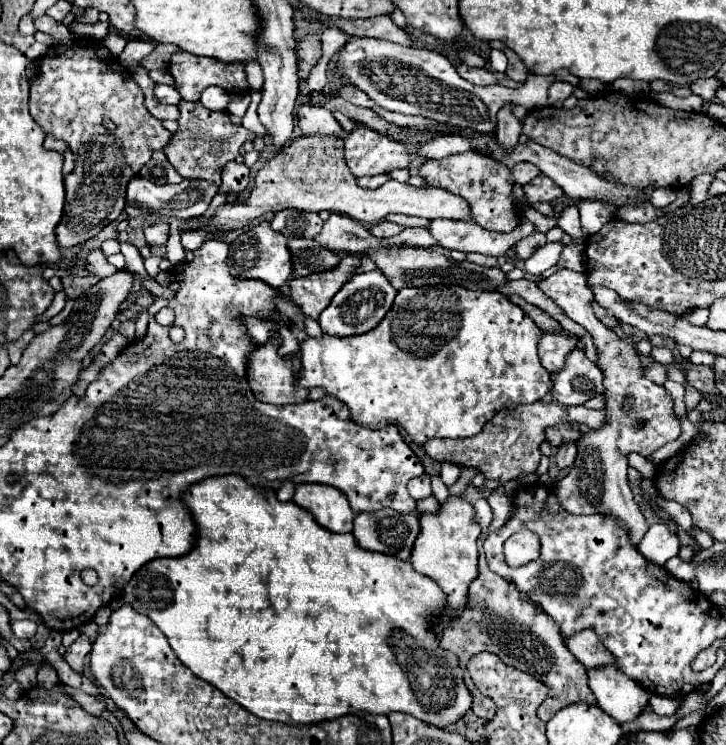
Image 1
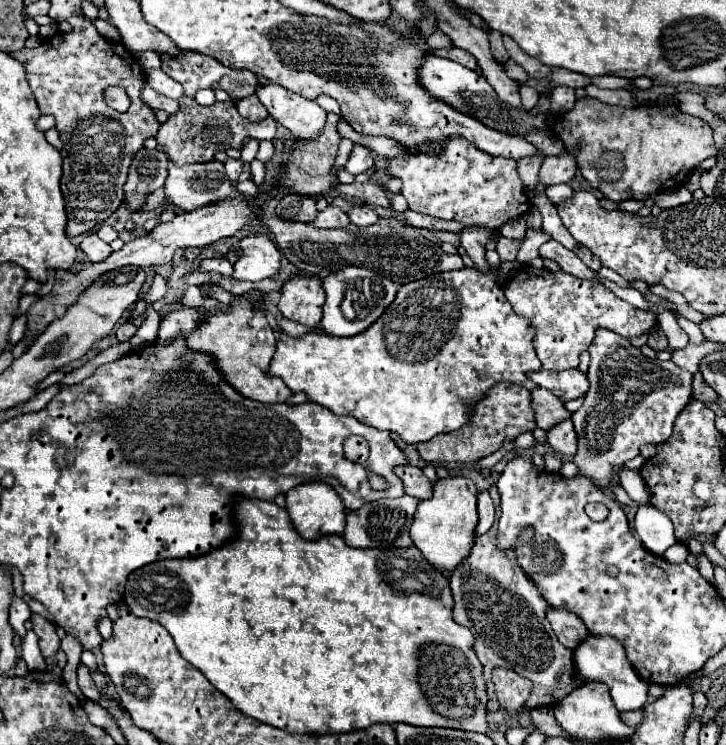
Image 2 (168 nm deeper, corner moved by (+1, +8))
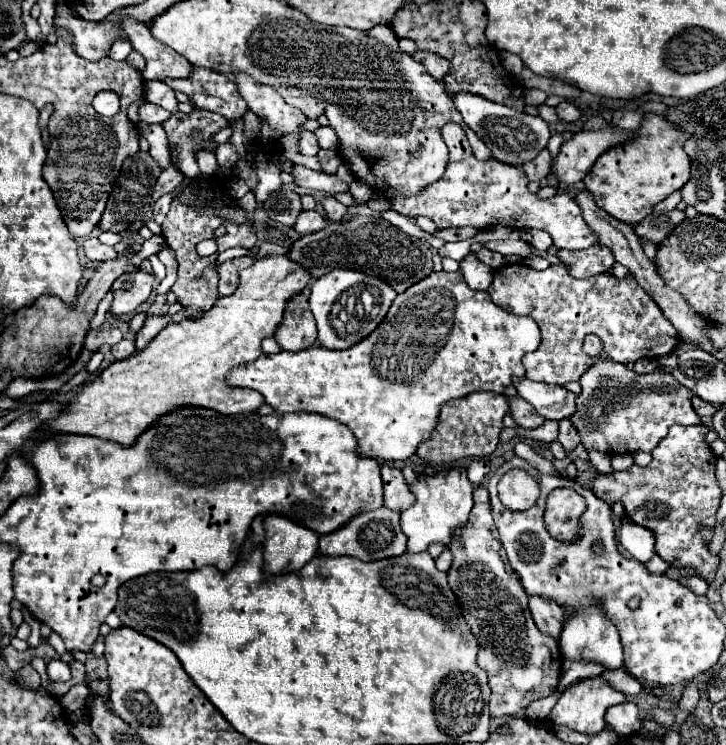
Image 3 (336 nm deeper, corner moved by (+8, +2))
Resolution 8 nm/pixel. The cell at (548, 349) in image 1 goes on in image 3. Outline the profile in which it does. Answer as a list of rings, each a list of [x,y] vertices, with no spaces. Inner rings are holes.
[[[515,263],[515,265],[497,269],[487,293],[491,295],[491,301],[497,307],[511,311],[515,315],[529,315],[539,325],[541,337],[543,337],[541,345],[537,351],[527,353],[523,359],[523,365],[527,371],[525,377],[533,381],[553,383],[561,387],[565,387],[569,381],[579,381],[585,369],[593,365],[593,359],[587,353],[583,353],[583,341],[589,333],[597,335],[603,341],[603,353],[601,353],[603,359],[625,363],[625,365],[635,363],[637,359],[643,359],[643,357],[649,357],[649,359],[663,357],[675,351],[677,343],[681,343],[675,327],[669,323],[669,319],[665,319],[657,303],[653,303],[653,299],[643,291],[643,287],[639,287],[639,283],[633,279],[631,273],[625,279],[617,279],[613,273],[601,273],[589,279],[573,279],[563,265],[551,265],[545,271],[535,271],[523,263]]]

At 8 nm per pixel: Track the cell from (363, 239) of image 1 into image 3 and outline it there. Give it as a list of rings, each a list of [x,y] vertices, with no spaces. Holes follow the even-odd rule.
[[[311,209],[311,211],[301,211],[293,229],[299,235],[307,235],[307,233],[313,233],[313,231],[321,231],[325,225],[327,225],[327,219],[321,213],[317,213],[315,209]]]

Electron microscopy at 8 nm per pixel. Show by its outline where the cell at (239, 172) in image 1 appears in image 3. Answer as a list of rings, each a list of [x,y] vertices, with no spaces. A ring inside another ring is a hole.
[[[199,151],[197,153],[197,165],[201,169],[201,175],[213,175],[219,167],[213,151]]]

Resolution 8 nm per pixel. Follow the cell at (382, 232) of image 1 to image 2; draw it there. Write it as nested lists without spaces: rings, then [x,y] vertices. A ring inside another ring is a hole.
[[[354,207],[350,213],[348,213],[350,221],[356,225],[356,227],[368,227],[368,225],[374,225],[374,221],[378,221],[378,213],[372,209],[372,207]]]

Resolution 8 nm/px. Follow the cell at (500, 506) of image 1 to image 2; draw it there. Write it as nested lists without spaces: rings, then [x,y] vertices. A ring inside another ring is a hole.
[[[492,485],[490,497],[494,501],[496,520],[492,529],[476,539],[468,559],[450,577],[450,589],[454,597],[454,621],[464,623],[474,631],[474,653],[484,667],[484,681],[488,693],[488,711],[496,711],[498,699],[490,681],[492,667],[510,667],[516,673],[528,677],[534,687],[526,709],[552,707],[576,689],[576,667],[574,651],[564,647],[546,619],[548,603],[530,581],[530,577],[512,561],[510,555],[496,549],[498,519],[501,515],[500,493]]]

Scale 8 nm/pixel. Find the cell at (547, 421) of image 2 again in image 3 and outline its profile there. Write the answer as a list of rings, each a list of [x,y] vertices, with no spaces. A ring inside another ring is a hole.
[[[507,397],[509,403],[509,413],[513,417],[513,421],[517,423],[517,427],[521,429],[537,429],[545,419],[541,419],[541,415],[537,415],[533,411],[533,407],[521,399],[521,397]]]

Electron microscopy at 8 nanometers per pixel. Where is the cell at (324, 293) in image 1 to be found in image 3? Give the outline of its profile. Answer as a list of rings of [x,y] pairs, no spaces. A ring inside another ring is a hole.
[[[297,295],[287,303],[275,341],[283,351],[301,351],[317,341],[317,328],[305,295]]]

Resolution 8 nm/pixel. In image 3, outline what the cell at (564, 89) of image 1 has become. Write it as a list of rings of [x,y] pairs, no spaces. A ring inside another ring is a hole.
[[[571,101],[559,103],[557,105],[557,115],[559,115],[559,121],[563,121],[563,123],[573,123],[573,121],[577,121],[581,117],[579,109]]]

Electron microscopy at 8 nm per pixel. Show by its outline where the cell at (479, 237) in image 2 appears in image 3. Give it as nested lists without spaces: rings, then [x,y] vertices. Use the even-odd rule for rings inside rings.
[[[469,253],[463,261],[461,261],[461,271],[465,275],[465,281],[471,289],[475,291],[487,291],[487,287],[493,281],[493,269],[487,267],[485,263],[477,261],[477,257],[473,253]]]

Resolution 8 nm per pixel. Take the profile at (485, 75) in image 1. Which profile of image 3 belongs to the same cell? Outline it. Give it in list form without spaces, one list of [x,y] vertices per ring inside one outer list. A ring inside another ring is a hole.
[[[415,51],[415,53],[413,53],[413,59],[419,61],[419,63],[427,69],[427,73],[429,73],[431,77],[439,79],[439,81],[441,81],[441,79],[445,77],[445,73],[449,71],[447,59],[439,57],[439,55],[431,53],[431,51]]]

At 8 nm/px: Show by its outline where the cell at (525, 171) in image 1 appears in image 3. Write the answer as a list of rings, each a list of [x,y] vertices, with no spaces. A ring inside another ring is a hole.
[[[543,149],[533,161],[523,165],[523,171],[525,171],[529,181],[541,181],[543,177],[547,177],[549,171],[551,171],[551,155],[549,155],[549,151]]]

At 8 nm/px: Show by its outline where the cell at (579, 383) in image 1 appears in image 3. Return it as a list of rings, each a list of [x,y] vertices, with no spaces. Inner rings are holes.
[[[521,377],[515,379],[515,389],[545,419],[561,421],[565,417],[571,417],[575,411],[575,395],[565,387],[551,387],[547,383],[535,383]]]

